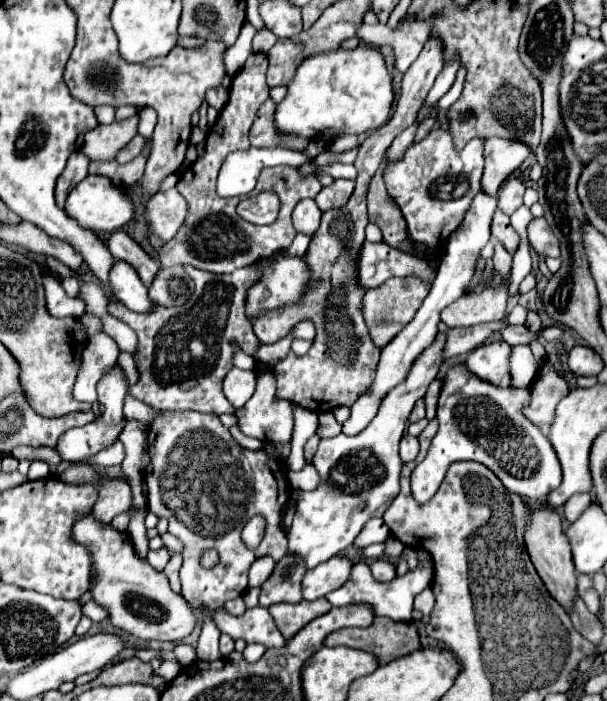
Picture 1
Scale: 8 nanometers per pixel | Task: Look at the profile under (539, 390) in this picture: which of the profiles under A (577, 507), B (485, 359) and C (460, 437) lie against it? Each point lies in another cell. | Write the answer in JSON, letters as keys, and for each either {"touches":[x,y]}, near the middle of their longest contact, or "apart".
{"A":"apart","B":"apart","C":{"touches":[529,417]}}

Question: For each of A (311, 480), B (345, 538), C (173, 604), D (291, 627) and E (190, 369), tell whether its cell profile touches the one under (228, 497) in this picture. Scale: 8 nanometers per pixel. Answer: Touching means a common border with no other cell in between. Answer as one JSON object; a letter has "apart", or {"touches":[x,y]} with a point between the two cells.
{"A":{"touches":[287,481]},"B":{"touches":[287,541]},"C":{"touches":[187,600]},"D":"apart","E":{"touches":[181,410]}}

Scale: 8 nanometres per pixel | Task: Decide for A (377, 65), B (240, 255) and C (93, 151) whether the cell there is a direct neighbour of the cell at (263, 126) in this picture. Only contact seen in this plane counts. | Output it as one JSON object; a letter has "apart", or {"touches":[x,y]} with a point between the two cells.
{"A":{"touches":[288,131]},"B":{"touches":[254,119]},"C":"apart"}

